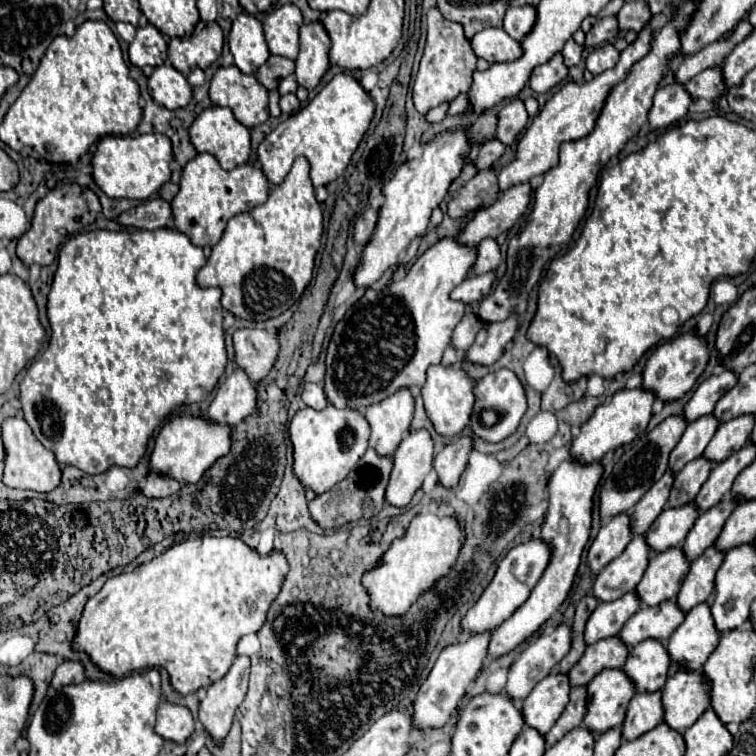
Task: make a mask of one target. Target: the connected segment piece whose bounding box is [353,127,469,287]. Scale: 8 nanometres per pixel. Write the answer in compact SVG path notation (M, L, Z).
M449 129L437 135L423 151L421 157L403 163L393 179L383 187L385 203L379 209L375 231L365 245L359 265L353 271L355 287L371 287L389 267L397 265L399 255L409 247L409 243L417 237L423 237L429 227L429 217L435 207L447 195L447 189L455 177L459 177L463 167L463 157L467 153L467 137L463 129Z

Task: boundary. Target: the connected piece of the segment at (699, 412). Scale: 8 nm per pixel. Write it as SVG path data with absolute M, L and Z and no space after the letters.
M725 369L721 375L711 375L707 377L695 391L695 395L691 397L691 401L687 403L683 415L687 421L695 421L703 415L709 415L709 411L713 411L713 403L717 403L717 399L721 399L721 395L725 395L725 391L729 391L729 387L733 387L733 383L737 383L737 373Z

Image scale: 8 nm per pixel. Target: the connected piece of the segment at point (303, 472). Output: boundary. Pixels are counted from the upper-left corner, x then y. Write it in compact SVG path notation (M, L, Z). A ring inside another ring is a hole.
M329 405L323 411L315 411L311 407L303 407L289 423L289 439L293 445L293 475L301 479L305 489L313 489L321 495L343 481L367 451L369 423L359 411L351 409L335 409Z

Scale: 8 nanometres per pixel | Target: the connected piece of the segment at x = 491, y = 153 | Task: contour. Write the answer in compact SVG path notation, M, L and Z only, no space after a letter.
M493 139L493 141L487 141L481 149L479 149L479 155L477 159L473 161L473 165L481 171L481 169L489 169L505 151L505 145L501 147L501 141L499 139Z

